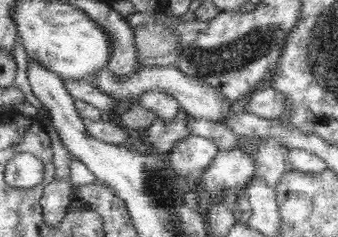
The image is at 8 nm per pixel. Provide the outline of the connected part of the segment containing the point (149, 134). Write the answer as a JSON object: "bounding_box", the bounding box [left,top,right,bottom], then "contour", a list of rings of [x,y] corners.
{"bounding_box":[143,110,190,154],"contour":[[[180,110],[177,119],[171,123],[156,120],[153,124],[147,125],[144,128],[143,137],[150,145],[150,153],[165,154],[175,141],[190,135],[189,128],[185,124],[187,117],[188,114]]]}

